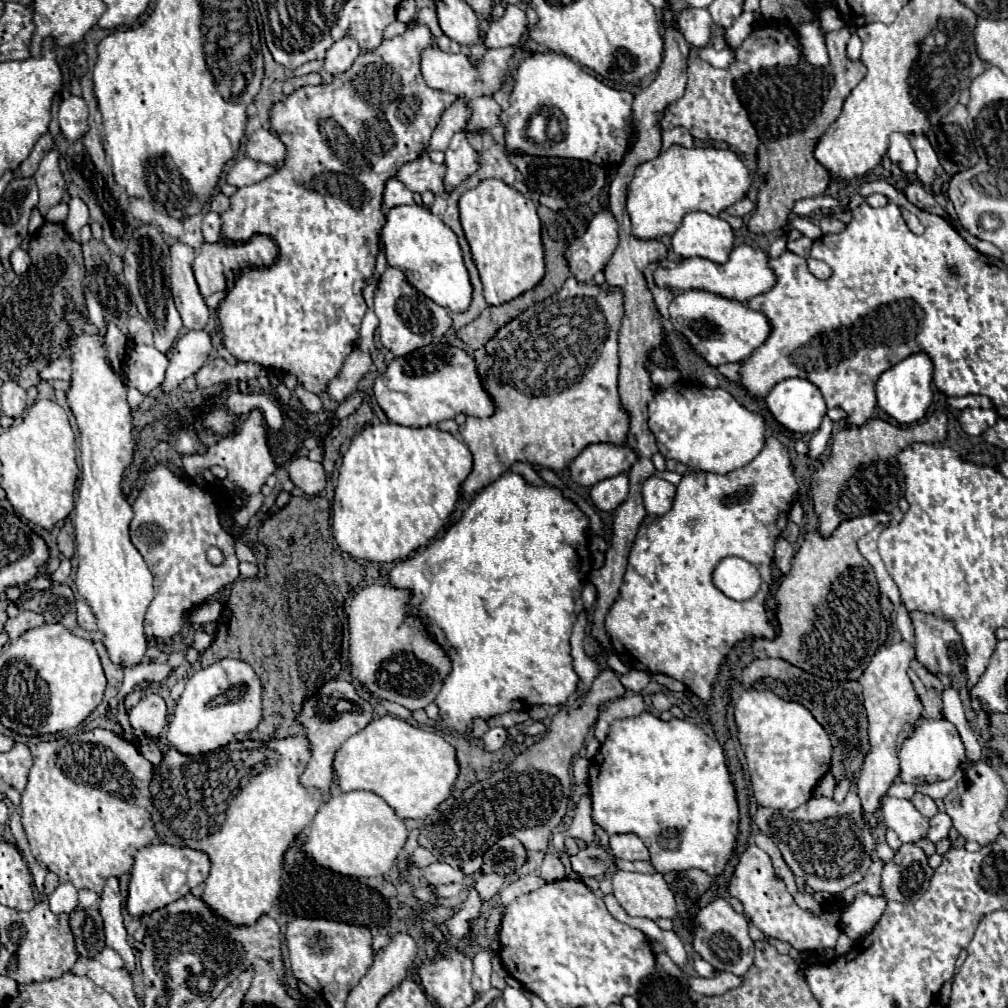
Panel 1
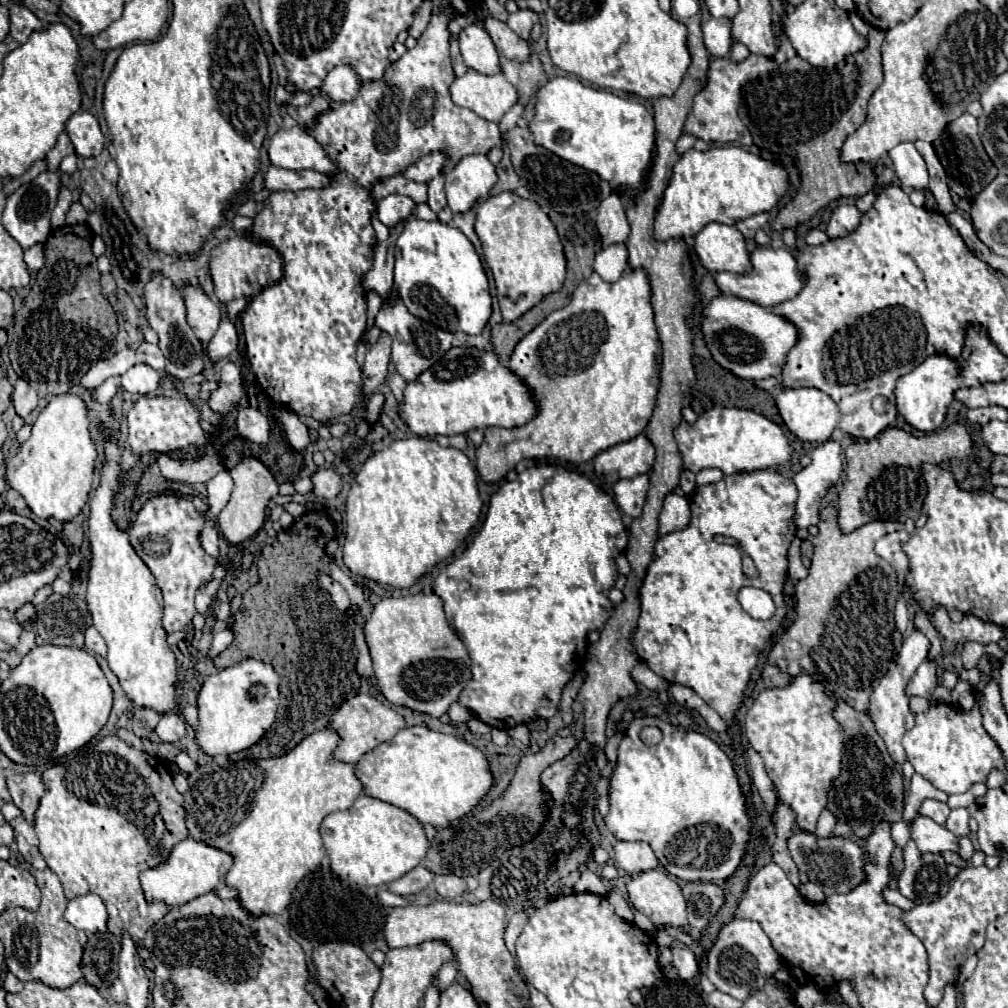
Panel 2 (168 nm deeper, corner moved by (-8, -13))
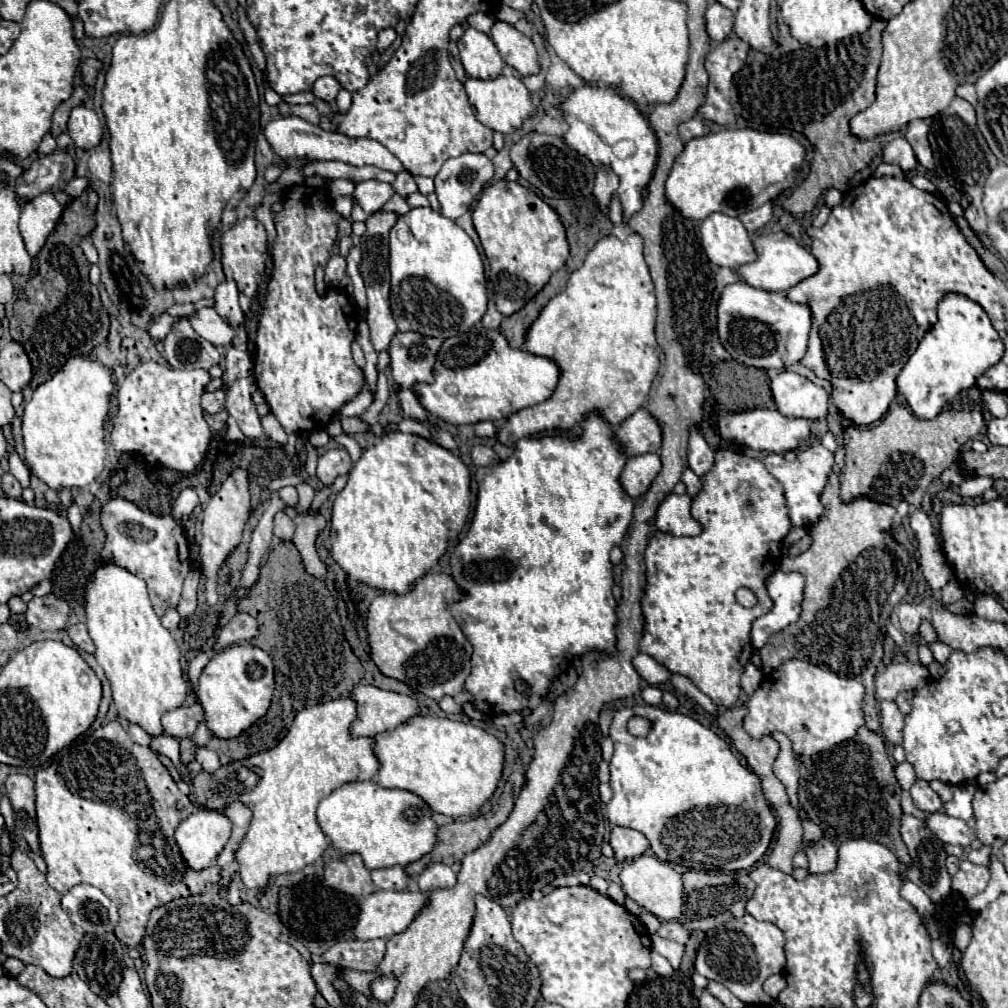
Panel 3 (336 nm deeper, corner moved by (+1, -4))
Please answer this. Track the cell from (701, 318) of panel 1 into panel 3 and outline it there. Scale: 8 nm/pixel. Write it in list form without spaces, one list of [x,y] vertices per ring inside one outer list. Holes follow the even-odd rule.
[[[735,282],[723,288],[717,304],[717,334],[723,348],[737,362],[755,368],[775,368],[797,364],[807,350],[811,328],[809,306],[789,302],[785,294],[757,290],[745,282]]]

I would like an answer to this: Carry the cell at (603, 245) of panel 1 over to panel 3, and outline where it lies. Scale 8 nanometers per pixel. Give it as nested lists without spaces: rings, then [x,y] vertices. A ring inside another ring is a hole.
[[[607,166],[597,168],[597,178],[595,178],[593,196],[595,196],[595,200],[597,200],[597,204],[599,204],[599,210],[601,210],[603,214],[609,212],[607,206],[609,206],[611,198],[615,196],[617,188],[619,188],[619,178],[615,176],[615,172],[611,172],[611,168],[607,168]]]

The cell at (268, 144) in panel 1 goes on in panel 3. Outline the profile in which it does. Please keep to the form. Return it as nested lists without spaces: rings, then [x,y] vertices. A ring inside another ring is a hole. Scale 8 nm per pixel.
[[[275,116],[267,128],[265,128],[265,138],[271,146],[271,150],[283,158],[309,158],[309,160],[341,160],[345,164],[353,164],[353,166],[377,166],[389,172],[403,172],[403,164],[399,162],[399,158],[395,158],[385,146],[381,146],[375,140],[367,140],[367,138],[347,138],[343,134],[333,134],[323,130],[317,124],[307,124],[305,120],[299,120],[297,116]]]

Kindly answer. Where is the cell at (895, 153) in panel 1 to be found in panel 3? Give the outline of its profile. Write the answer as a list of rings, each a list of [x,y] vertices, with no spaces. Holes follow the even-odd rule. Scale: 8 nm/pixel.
[[[893,138],[885,148],[883,148],[883,162],[899,166],[903,172],[911,172],[917,166],[915,152],[911,152],[911,144],[901,138]]]

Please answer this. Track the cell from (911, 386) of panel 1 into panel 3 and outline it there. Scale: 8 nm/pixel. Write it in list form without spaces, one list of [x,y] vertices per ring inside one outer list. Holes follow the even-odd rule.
[[[947,294],[939,304],[937,324],[923,336],[919,348],[899,372],[897,392],[905,396],[917,418],[933,420],[951,398],[975,386],[975,380],[995,366],[1003,358],[1003,352],[1005,346],[985,310],[961,294]]]

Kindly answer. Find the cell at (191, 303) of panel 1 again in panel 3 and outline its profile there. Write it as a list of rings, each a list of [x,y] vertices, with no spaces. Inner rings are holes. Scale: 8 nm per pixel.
[[[197,308],[189,316],[189,324],[201,338],[215,346],[227,346],[235,336],[235,330],[213,308]]]

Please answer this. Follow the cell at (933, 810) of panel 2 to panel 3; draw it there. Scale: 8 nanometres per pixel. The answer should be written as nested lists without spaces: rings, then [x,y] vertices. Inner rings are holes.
[[[917,780],[911,788],[911,798],[913,804],[923,810],[923,812],[937,812],[941,808],[941,798],[929,788],[929,784],[925,780]]]

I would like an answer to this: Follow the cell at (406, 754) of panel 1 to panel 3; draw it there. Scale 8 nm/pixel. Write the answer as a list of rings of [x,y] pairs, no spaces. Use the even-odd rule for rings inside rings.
[[[413,716],[399,728],[373,736],[379,760],[377,784],[415,792],[433,812],[445,816],[475,814],[497,788],[503,772],[503,744],[485,730],[447,718]]]

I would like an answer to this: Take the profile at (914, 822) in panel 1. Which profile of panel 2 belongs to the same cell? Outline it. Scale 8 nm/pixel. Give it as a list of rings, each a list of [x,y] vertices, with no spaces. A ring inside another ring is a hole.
[[[918,815],[912,825],[912,839],[916,841],[920,853],[942,853],[960,849],[958,837],[950,829],[922,815]]]

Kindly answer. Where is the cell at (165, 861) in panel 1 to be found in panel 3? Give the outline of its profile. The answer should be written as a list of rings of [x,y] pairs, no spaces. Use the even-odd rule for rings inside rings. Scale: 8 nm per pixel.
[[[197,810],[175,830],[175,842],[191,870],[209,868],[231,836],[231,820],[215,810]]]

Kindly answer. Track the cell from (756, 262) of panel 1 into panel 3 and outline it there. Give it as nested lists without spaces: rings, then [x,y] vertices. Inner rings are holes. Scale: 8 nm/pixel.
[[[775,232],[775,234],[759,234],[753,238],[755,244],[755,252],[757,252],[757,260],[751,264],[743,264],[739,268],[735,268],[735,274],[745,280],[747,284],[767,290],[767,292],[785,292],[791,286],[799,284],[801,280],[805,280],[807,276],[815,274],[819,264],[813,258],[813,254],[799,246],[789,234],[785,232]]]

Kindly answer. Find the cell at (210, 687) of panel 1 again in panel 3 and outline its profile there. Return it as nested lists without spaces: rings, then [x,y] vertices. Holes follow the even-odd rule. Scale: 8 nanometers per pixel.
[[[231,646],[219,652],[203,668],[197,686],[197,700],[205,712],[205,726],[217,738],[237,738],[253,722],[265,716],[273,690],[273,664],[265,650],[255,646]]]

